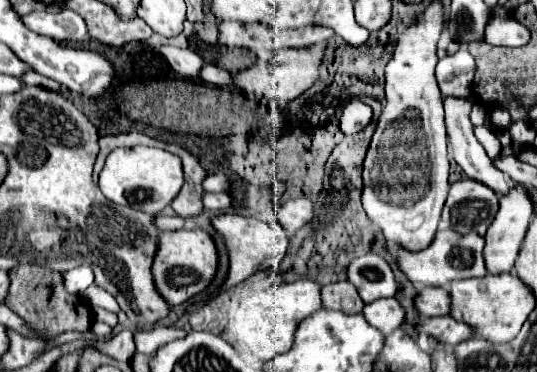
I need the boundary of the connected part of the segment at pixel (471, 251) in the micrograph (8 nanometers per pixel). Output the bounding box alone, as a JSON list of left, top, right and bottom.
[387,231,487,287]

